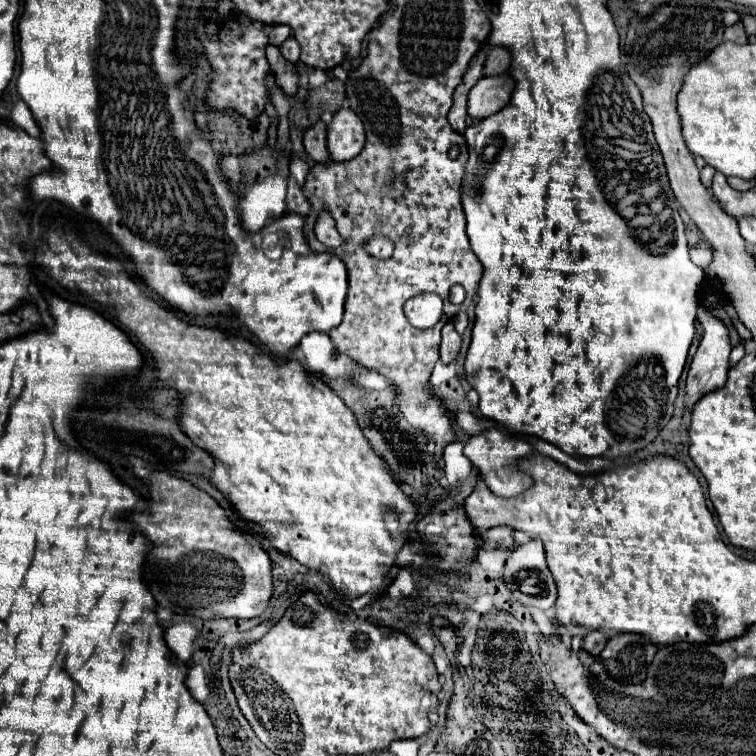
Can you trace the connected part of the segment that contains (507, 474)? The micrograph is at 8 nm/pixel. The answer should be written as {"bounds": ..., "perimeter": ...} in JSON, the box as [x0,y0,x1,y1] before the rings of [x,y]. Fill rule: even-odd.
{"bounds":[464,428,534,498],"perimeter":[[[490,428],[488,432],[482,432],[482,434],[476,434],[476,436],[470,436],[468,442],[464,444],[464,454],[466,458],[480,470],[480,476],[482,480],[488,484],[488,488],[500,496],[500,498],[516,498],[520,496],[526,488],[532,486],[532,478],[524,472],[518,472],[516,464],[522,456],[528,456],[532,454],[534,448],[526,442],[520,442],[520,438],[510,438],[506,434],[506,430],[502,428]]]}

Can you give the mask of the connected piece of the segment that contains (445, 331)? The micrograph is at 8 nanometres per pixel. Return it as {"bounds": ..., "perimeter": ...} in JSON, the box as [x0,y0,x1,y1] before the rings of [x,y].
{"bounds":[440,322,462,364],"perimeter":[[[448,322],[448,324],[442,328],[442,344],[440,344],[442,364],[452,364],[452,362],[458,358],[460,346],[462,346],[462,336],[454,330],[452,322]]]}

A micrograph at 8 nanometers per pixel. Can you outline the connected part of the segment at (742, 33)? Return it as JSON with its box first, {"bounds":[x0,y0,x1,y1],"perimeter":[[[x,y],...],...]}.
{"bounds":[724,22,748,44],"perimeter":[[[736,22],[736,24],[728,26],[724,30],[724,40],[732,40],[736,44],[746,44],[748,42],[748,36],[746,36],[746,30],[744,30],[742,22]]]}

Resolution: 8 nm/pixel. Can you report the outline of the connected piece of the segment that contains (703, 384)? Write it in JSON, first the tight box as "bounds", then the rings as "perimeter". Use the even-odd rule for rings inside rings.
{"bounds":[686,306,732,410],"perimeter":[[[698,306],[698,322],[704,330],[702,334],[702,340],[700,340],[700,346],[696,350],[696,356],[690,364],[690,370],[688,370],[688,382],[686,382],[686,394],[688,394],[688,400],[686,400],[686,408],[690,410],[694,406],[696,400],[700,400],[704,394],[716,390],[716,388],[722,388],[726,384],[726,376],[728,376],[728,368],[730,368],[730,362],[728,362],[728,356],[730,356],[730,350],[732,350],[732,344],[730,344],[730,338],[728,338],[728,326],[718,320],[706,306]]]}

